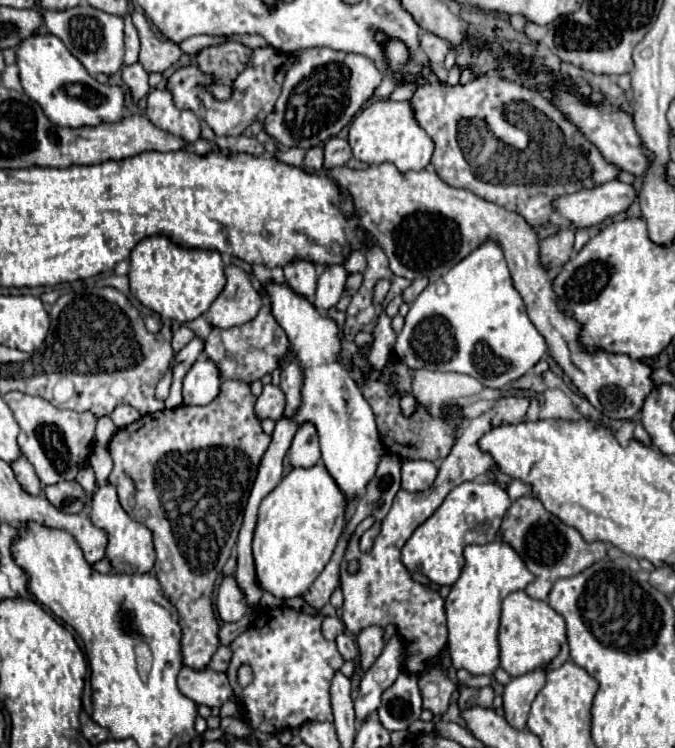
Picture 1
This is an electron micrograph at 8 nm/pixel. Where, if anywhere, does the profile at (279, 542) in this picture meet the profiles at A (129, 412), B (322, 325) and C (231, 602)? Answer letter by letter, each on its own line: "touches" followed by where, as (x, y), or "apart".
A: apart
B: touches (254, 533)
C: apart

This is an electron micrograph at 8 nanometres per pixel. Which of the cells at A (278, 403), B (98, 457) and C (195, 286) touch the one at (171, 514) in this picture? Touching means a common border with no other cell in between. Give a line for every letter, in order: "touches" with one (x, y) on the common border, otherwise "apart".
A: touches (255, 411)
B: touches (112, 464)
C: apart

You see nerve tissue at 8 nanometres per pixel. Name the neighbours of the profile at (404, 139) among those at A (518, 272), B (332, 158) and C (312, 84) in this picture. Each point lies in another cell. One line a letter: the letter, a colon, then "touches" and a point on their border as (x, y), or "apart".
A: touches (397, 167)
B: touches (350, 145)
C: touches (357, 113)

